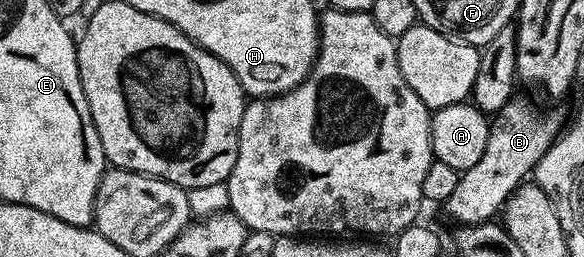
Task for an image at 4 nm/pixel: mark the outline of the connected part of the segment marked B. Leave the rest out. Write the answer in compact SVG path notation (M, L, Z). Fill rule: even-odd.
M514 97L503 109L492 116L487 137L487 150L478 163L471 169L461 172L459 185L447 197L443 205L454 224L472 225L488 223L504 208L505 203L513 195L513 190L520 187L534 174L537 162L547 153L547 149L562 134L563 122L557 111L549 111L540 115L525 99Z

